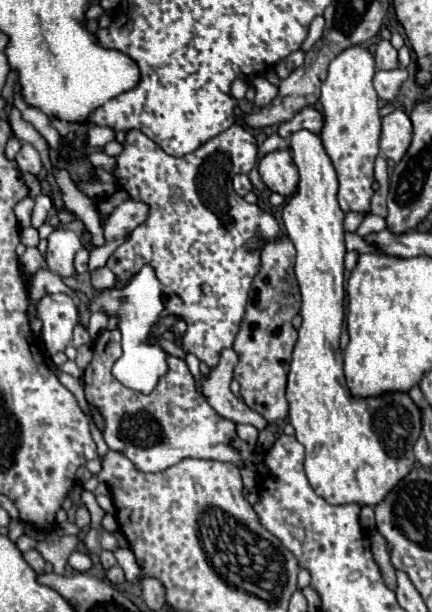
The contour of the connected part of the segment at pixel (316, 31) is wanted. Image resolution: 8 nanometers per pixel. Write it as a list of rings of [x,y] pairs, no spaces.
[[[317,16],[310,24],[308,36],[301,46],[301,50],[308,52],[312,46],[322,37],[325,26],[325,19],[323,16]]]

